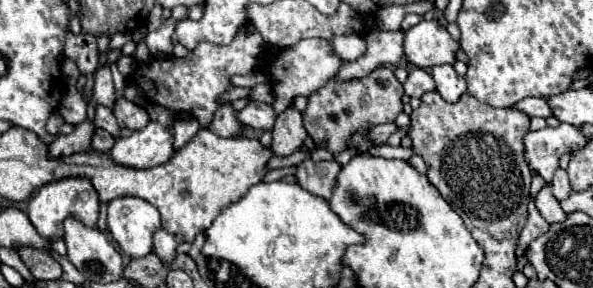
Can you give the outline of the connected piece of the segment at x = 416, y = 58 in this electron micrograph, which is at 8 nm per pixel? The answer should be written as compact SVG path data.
M422 19L418 25L410 27L404 37L406 59L422 69L444 63L454 65L458 49L460 49L458 41L454 41L446 31L446 27L442 27L434 19L432 21Z

